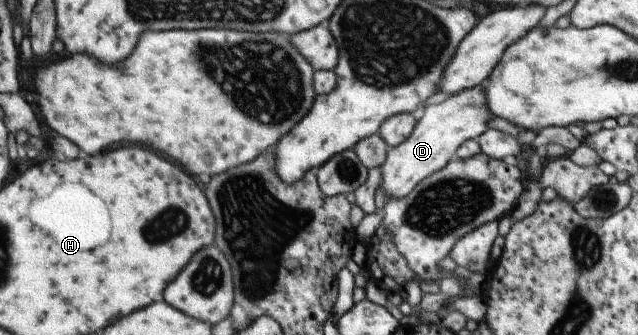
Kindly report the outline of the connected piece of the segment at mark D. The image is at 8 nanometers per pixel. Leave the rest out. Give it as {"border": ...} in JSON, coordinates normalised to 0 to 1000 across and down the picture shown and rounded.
{"border":[[[754,254],[723,269],[682,313],[668,313],[646,394],[624,436],[611,439],[602,484],[592,499],[603,591],[635,588],[658,537],[688,510],[712,472],[712,451],[724,424],[752,406],[771,352],[776,346],[760,313],[760,275]]]}

